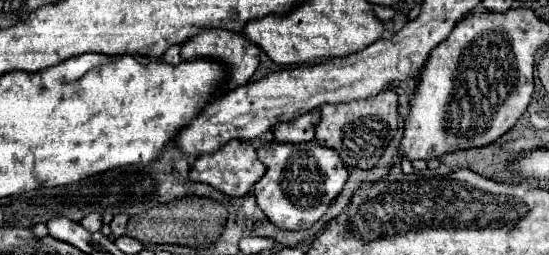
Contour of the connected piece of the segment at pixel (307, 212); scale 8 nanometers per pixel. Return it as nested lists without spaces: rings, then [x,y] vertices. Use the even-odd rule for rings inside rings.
[[[272,142],[268,146],[270,148],[258,150],[258,160],[262,164],[266,164],[266,174],[254,184],[254,196],[256,196],[258,206],[268,216],[268,220],[280,228],[288,228],[288,230],[310,228],[316,220],[320,220],[324,216],[330,202],[342,192],[344,182],[348,178],[346,166],[340,162],[338,154],[330,148],[310,146],[310,144],[296,144],[294,146],[294,144],[276,144],[276,142]]]

